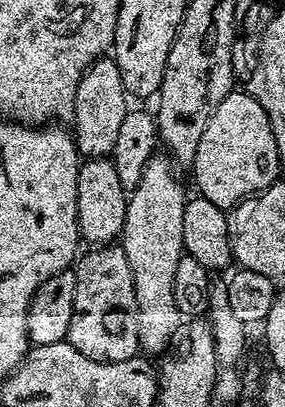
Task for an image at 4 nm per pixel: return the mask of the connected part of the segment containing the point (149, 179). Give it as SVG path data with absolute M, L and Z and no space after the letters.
M154 154L149 159L148 166L143 170L143 178L139 178L139 186L135 186L131 190L131 195L128 197L125 205L125 231L121 233L119 237L120 247L125 249L125 257L127 262L131 266L131 278L135 282L135 298L137 299L137 317L139 318L139 342L141 343L140 351L145 354L153 354L149 352L161 352L164 353L169 343L173 340L173 335L177 332L177 327L183 323L183 317L179 309L175 306L175 294L173 293L173 279L175 278L175 266L179 266L181 257L184 253L185 247L183 246L183 210L185 209L185 201L187 199L187 193L181 189L181 184L177 181L175 173L169 169L171 160L168 155Z

